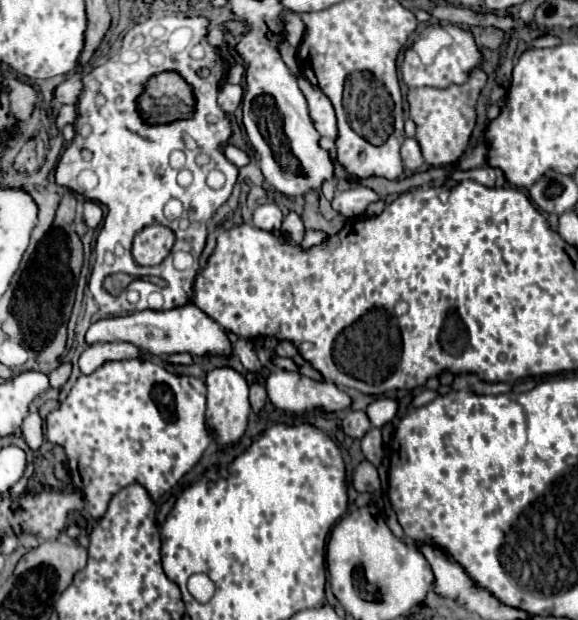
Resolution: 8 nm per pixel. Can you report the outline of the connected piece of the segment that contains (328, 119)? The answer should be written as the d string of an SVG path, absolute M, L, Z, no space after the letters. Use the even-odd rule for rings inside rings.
M302 74L298 77L298 85L300 85L300 89L308 101L310 117L312 117L312 123L318 129L318 133L336 141L338 125L336 125L336 115L334 115L334 107L332 107L330 99L326 95L322 95L320 89L312 87Z

